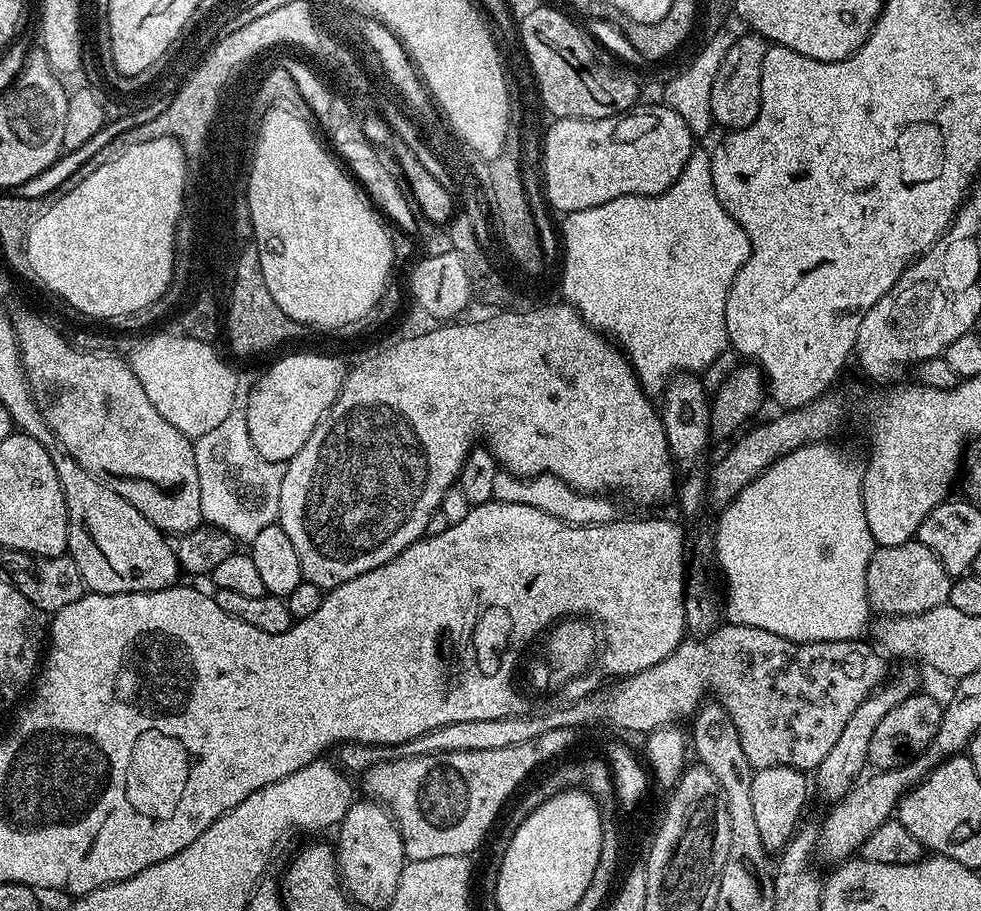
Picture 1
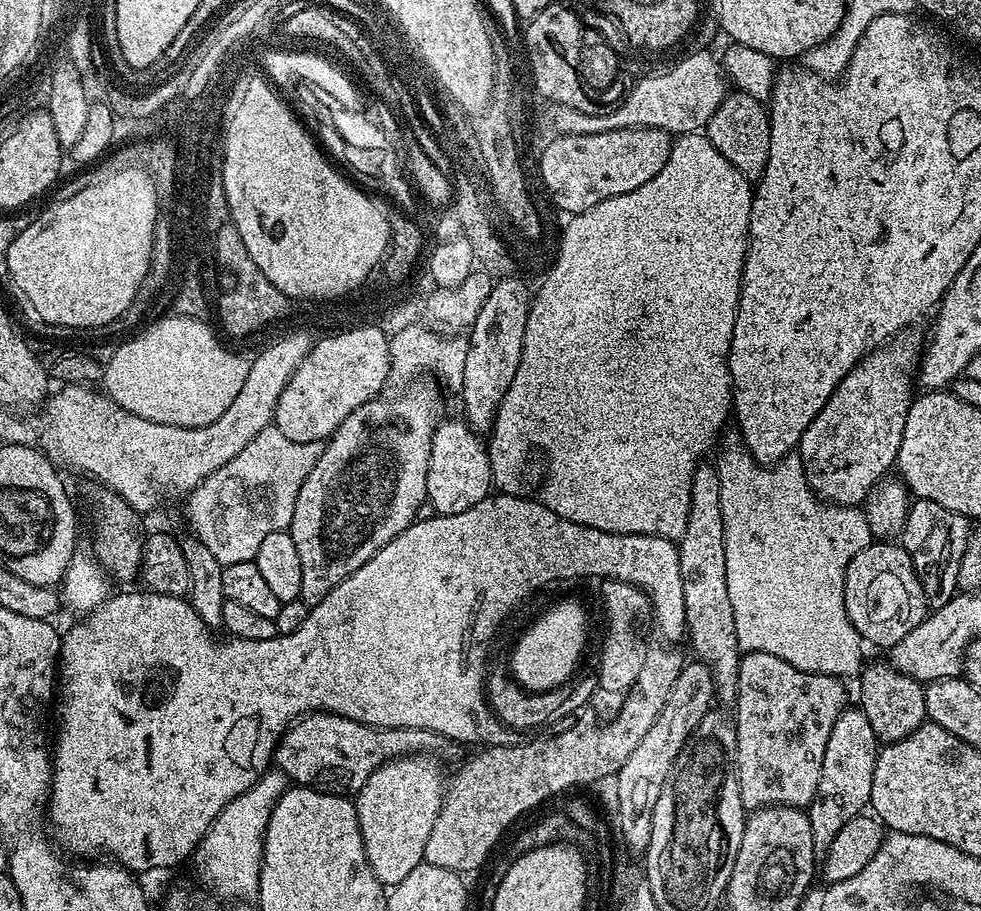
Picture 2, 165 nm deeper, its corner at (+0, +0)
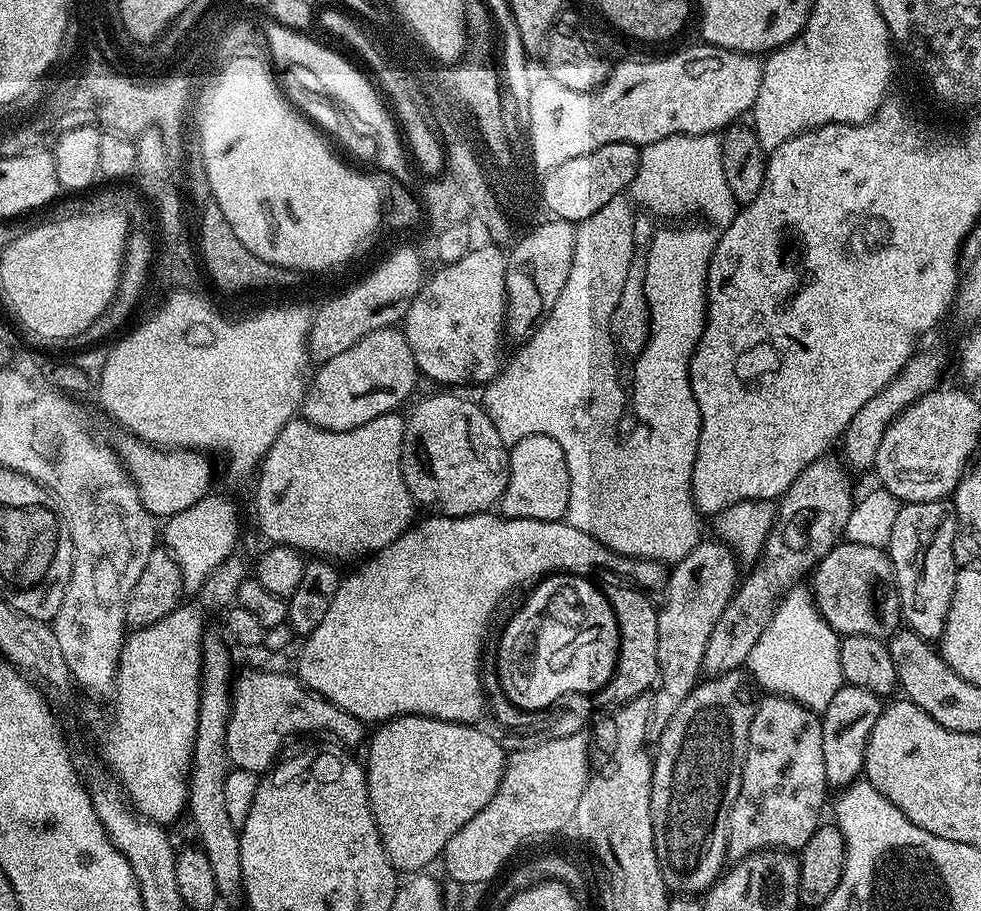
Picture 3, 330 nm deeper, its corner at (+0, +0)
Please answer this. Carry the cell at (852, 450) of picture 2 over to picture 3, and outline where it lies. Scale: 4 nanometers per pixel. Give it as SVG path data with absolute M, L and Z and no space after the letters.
M831 455L815 460L786 489L778 501L776 520L768 531L764 551L751 565L748 577L736 585L736 593L730 598L726 610L714 622L710 642L706 642L706 654L702 654L702 672L705 677L721 676L735 668L744 668L750 658L750 650L762 638L762 630L770 626L776 607L791 588L809 575L834 545L841 543L852 513L854 495L849 469Z

